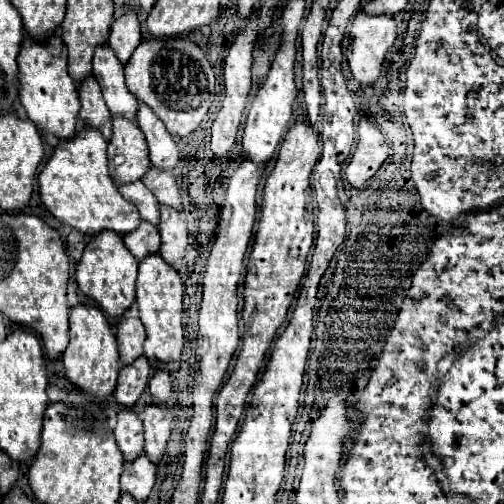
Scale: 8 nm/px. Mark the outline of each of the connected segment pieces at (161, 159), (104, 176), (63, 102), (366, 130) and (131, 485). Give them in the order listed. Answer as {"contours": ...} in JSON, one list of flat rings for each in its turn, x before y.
{"contours":[[[139,103,139,129,143,131,147,145,149,145,149,155,151,155,151,165,161,169,161,171,171,171,179,163,179,151,177,145,163,125,163,121,149,109]],[[83,127,71,141,59,141,53,157,39,173,39,195,55,219,89,237,95,237,105,229,123,237,141,223,139,211,121,197,109,177,107,141,91,127]],[[51,37,45,43,33,43,27,39,17,57,19,63,19,101,27,111,27,117,57,139,71,139,77,133,77,115,81,109,75,81,67,73,67,49,59,37]],[[361,121,357,149,345,169,345,179,353,187,361,187,379,171,379,167,385,163,387,157,389,157,389,145,385,141,385,135,369,121]],[[141,455,139,459,135,459,135,463,127,463,125,469,123,469,123,475,121,475,121,491,123,493,129,493,135,501,145,501,155,485,155,465,145,457]]]}

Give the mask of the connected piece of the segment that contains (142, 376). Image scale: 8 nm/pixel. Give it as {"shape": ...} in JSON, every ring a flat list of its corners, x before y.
{"shape":[[139,357,135,363,123,367,119,371,119,379,117,379,117,389,115,389,115,401,123,407,133,407,141,393,147,387,147,381,151,377,151,365,147,363,145,357]]}

